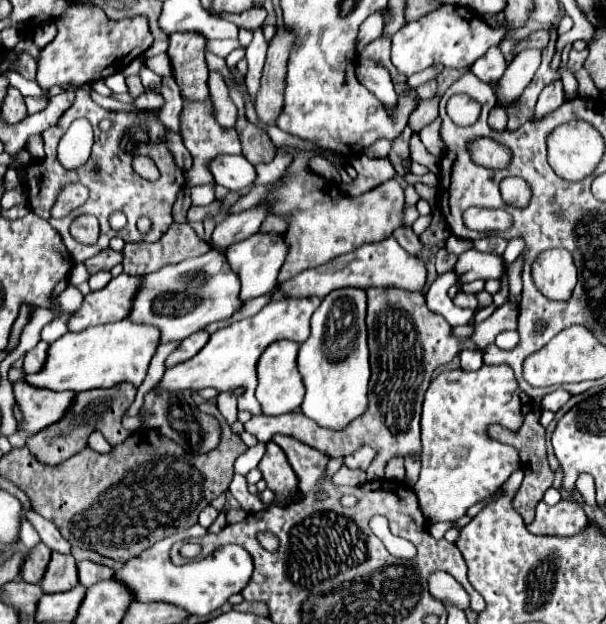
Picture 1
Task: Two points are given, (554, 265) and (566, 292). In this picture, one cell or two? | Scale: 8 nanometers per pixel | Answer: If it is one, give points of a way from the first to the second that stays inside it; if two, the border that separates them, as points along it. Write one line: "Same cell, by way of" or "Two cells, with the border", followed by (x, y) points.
Same cell, by way of (559, 285)

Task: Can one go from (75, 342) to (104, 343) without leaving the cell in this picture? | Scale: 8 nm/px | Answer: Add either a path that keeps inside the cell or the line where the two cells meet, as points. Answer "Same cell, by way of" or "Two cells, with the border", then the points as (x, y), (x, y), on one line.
Same cell, by way of (89, 337)

